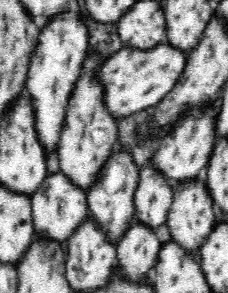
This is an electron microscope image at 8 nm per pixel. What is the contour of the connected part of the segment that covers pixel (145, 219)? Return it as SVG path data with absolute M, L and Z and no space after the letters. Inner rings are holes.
M152 166L143 168L135 192L135 224L155 234L168 220L173 203L172 187L157 176Z

